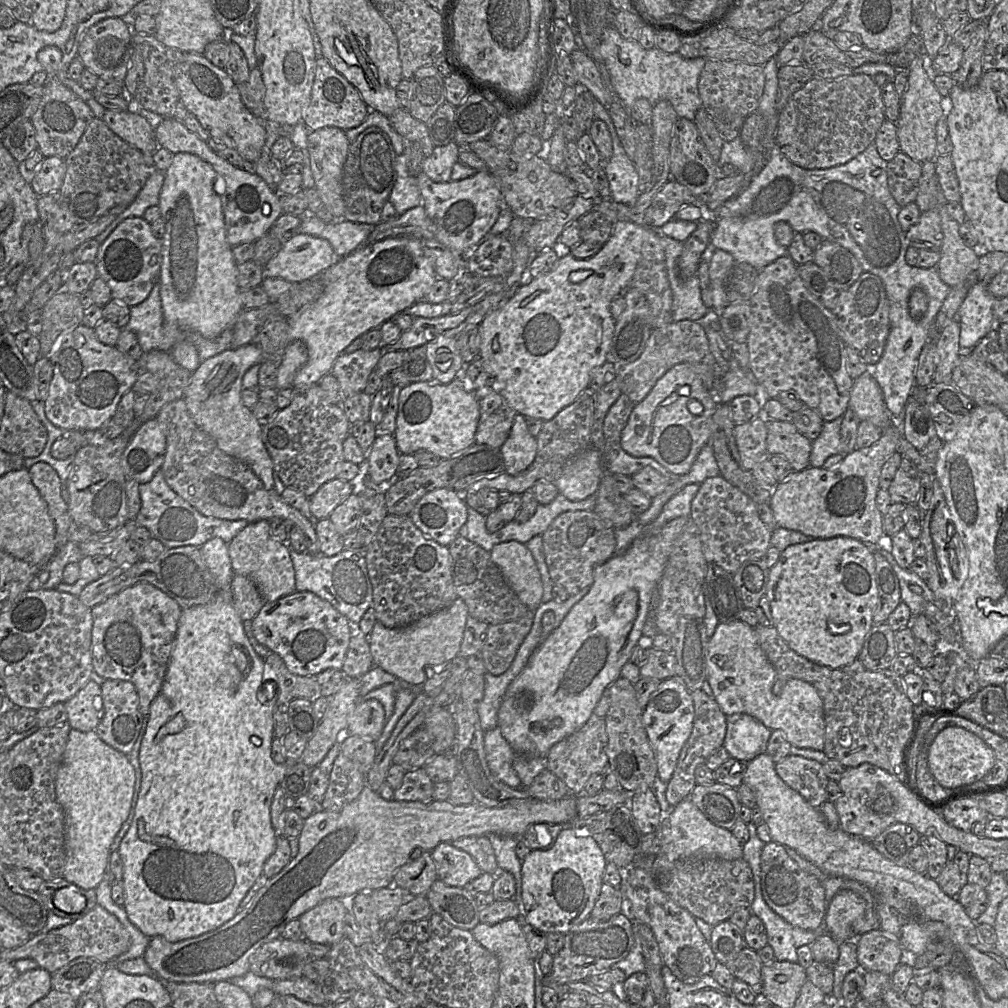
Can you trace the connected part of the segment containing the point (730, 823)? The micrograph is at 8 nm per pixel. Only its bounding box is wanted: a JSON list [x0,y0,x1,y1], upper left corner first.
[688,782,742,830]

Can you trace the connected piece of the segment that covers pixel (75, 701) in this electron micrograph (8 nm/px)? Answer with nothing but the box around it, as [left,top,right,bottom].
[65,679,103,731]

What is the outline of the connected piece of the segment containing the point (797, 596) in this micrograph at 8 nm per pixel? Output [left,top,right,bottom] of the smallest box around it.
[765,536,878,669]

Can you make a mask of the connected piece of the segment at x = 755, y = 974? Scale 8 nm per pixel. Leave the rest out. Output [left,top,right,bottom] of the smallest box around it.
[726,946,763,995]

